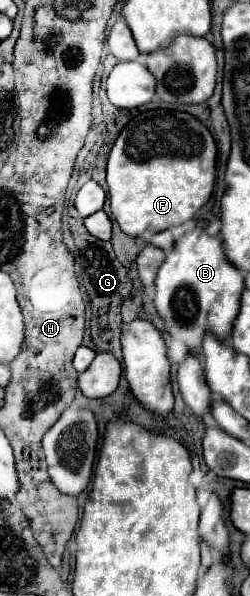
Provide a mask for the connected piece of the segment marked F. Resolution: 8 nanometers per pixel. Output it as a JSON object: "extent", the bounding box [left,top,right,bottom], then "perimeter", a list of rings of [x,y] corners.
{"extent":[106,109,218,237],"perimeter":[[[154,109],[132,117],[110,151],[106,171],[112,215],[118,221],[120,229],[130,237],[140,237],[144,231],[158,233],[190,221],[212,195],[216,179],[216,153],[218,147],[212,133],[192,115],[180,117],[166,109]]]}

